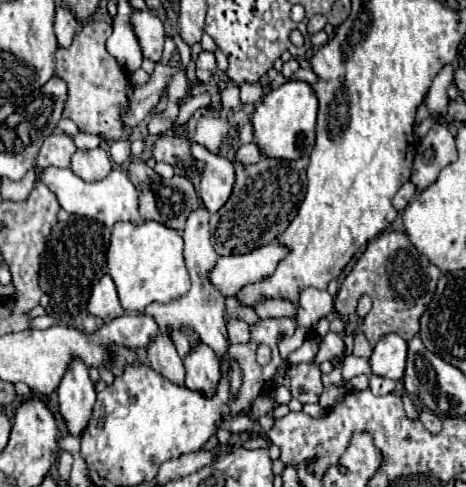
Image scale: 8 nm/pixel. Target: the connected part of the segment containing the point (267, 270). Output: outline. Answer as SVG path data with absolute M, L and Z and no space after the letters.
M270 243L246 255L218 257L218 265L214 267L214 273L210 273L210 281L218 285L224 297L230 297L242 285L268 277L284 255L286 255L286 247Z

